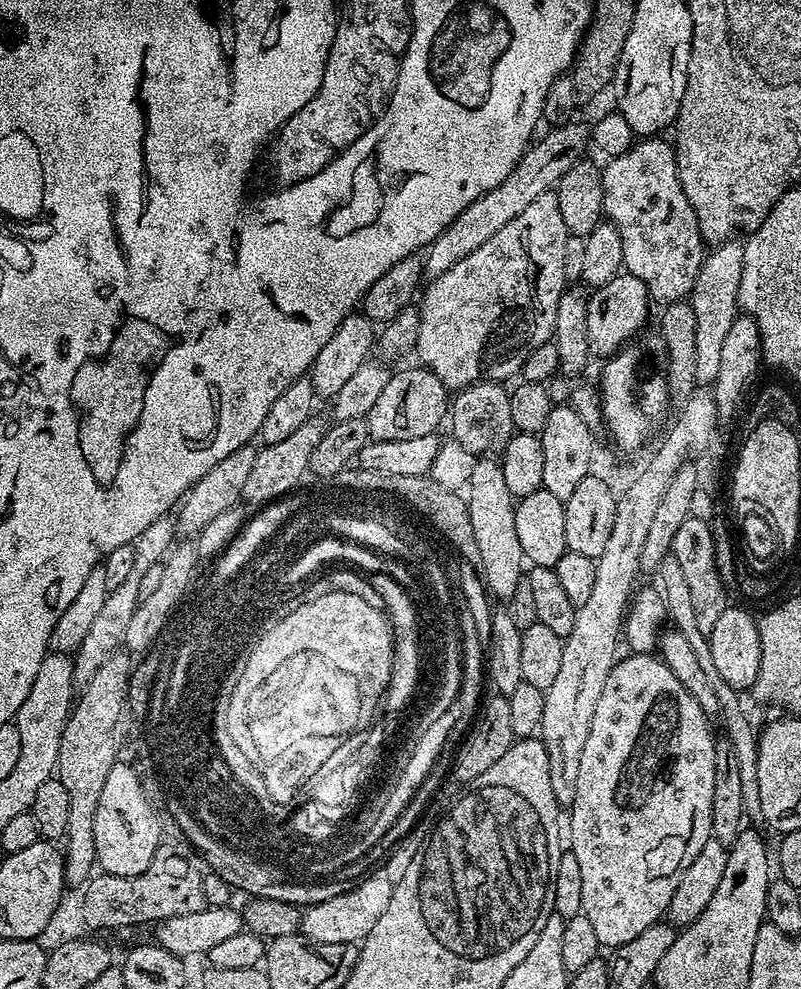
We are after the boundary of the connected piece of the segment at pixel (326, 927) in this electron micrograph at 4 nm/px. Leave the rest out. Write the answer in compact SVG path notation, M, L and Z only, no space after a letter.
M383 874L369 875L359 882L353 883L348 893L340 894L338 897L326 898L317 904L309 904L303 909L300 918L300 932L313 944L356 944L363 942L378 926L378 918L386 911L392 897L393 884Z

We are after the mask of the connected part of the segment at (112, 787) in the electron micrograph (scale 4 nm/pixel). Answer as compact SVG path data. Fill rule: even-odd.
M125 764L110 766L106 786L102 786L102 798L98 798L98 810L94 814L94 850L101 873L109 876L133 876L142 874L146 866L161 851L162 829L158 822L157 805L151 804L140 783L138 774Z

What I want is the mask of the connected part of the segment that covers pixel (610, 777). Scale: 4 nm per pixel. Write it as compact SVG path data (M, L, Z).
M628 654L625 660L624 657L617 659L616 664L610 670L610 678L606 678L606 686L602 686L602 698L598 698L598 706L594 706L594 722L590 722L590 735L586 738L586 746L582 746L582 762L578 762L578 790L574 790L574 802L570 809L570 815L572 815L572 844L570 844L570 850L574 854L574 858L578 858L578 867L582 873L581 913L586 918L590 918L590 923L594 926L594 935L605 949L615 950L621 948L626 942L632 941L633 938L638 938L638 934L642 934L642 930L661 923L662 917L667 913L670 902L674 898L674 890L678 890L678 882L682 882L682 874L686 874L686 870L690 870L690 864L701 853L707 840L713 837L712 807L714 806L714 770L716 769L717 737L715 735L712 736L712 728L708 724L711 724L710 717L704 713L702 706L698 706L698 702L694 702L694 694L690 694L690 690L686 690L686 686L682 686L682 682L678 678L674 678L674 674L665 666L663 660L655 655Z

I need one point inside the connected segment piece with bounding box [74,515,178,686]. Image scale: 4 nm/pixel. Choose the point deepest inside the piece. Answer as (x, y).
(107, 632)

